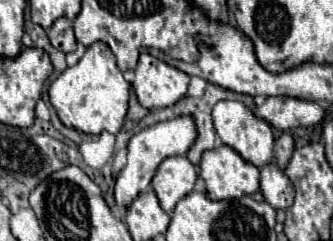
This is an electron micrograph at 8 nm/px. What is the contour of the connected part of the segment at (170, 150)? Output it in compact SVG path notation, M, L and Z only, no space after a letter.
M183 114L165 122L157 122L149 128L143 128L141 132L137 132L131 140L129 140L129 154L127 154L127 164L121 170L119 178L115 180L115 202L117 206L129 206L139 192L149 188L149 182L153 178L153 174L157 172L159 164L167 158L167 156L177 156L177 154L187 154L189 148L193 146L193 142L197 140L197 128L191 116Z

